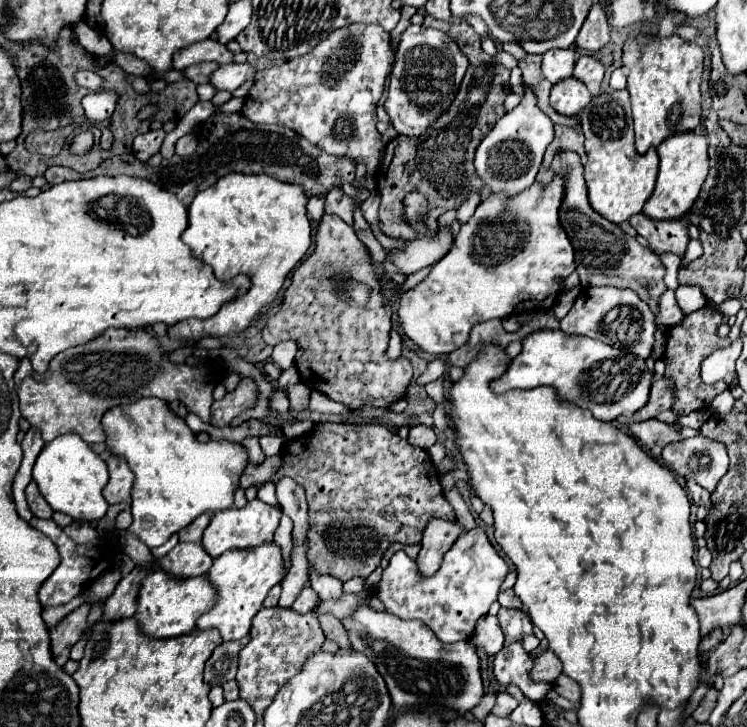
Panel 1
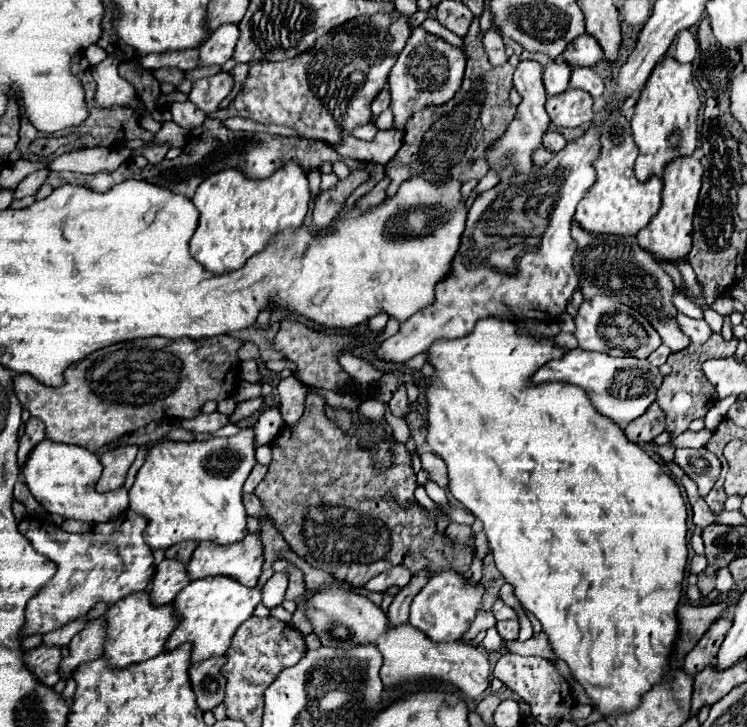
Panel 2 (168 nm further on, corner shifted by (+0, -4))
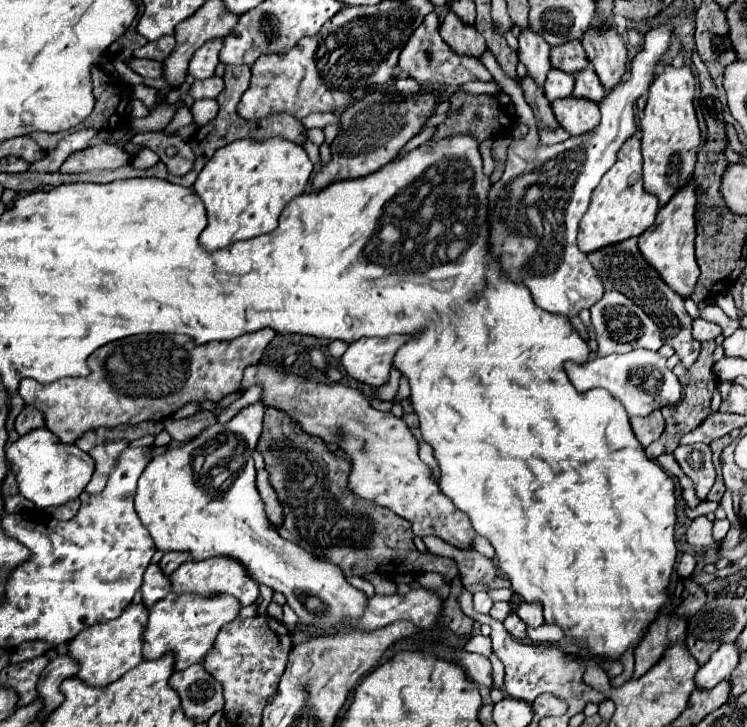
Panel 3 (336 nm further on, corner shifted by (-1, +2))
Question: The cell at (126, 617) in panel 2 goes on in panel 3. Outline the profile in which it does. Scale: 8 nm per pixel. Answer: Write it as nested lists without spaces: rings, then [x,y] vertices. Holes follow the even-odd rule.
[[[128,605],[120,617],[112,619],[112,623],[102,623],[100,627],[90,627],[90,631],[82,631],[68,645],[68,655],[78,661],[80,671],[76,677],[90,687],[106,687],[120,679],[126,671],[134,669],[142,661],[140,635],[144,631],[144,619],[148,609],[140,605]]]

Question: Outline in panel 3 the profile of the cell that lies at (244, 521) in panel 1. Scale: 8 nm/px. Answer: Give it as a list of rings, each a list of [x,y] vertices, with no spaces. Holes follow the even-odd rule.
[[[206,559],[200,563],[184,563],[180,565],[172,575],[170,575],[170,583],[172,583],[172,591],[176,595],[184,595],[184,593],[192,593],[192,595],[200,595],[200,597],[212,597],[212,595],[232,595],[240,601],[242,607],[250,605],[256,601],[258,597],[258,587],[256,583],[252,583],[252,579],[248,579],[248,575],[244,575],[242,571],[244,567],[240,567],[238,563],[232,563],[230,559]]]

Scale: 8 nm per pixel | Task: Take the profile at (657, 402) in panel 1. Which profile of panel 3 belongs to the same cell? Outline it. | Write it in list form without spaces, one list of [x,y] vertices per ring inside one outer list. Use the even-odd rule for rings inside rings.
[[[654,411],[648,417],[632,417],[630,425],[632,425],[632,431],[634,431],[636,439],[640,441],[640,445],[648,447],[652,441],[656,441],[662,435],[664,417],[660,411]]]

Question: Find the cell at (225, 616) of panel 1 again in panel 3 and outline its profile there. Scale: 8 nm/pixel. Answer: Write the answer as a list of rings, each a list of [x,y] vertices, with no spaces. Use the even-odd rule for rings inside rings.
[[[166,595],[148,609],[148,621],[142,635],[144,659],[160,659],[164,653],[172,653],[174,671],[184,671],[192,663],[202,663],[212,647],[212,639],[216,639],[216,631],[220,631],[224,623],[236,619],[238,611],[240,603],[228,599],[228,595],[220,595],[220,599],[196,599],[196,595],[176,599],[176,595]]]

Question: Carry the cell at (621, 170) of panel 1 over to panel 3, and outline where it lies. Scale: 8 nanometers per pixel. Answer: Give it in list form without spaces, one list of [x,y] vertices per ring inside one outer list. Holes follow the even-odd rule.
[[[632,137],[618,155],[618,161],[610,167],[610,171],[604,175],[596,191],[592,193],[590,207],[586,215],[580,221],[578,231],[578,247],[582,253],[594,253],[598,249],[604,249],[608,245],[616,245],[624,239],[638,237],[648,227],[654,225],[654,217],[658,213],[658,199],[654,195],[648,195],[642,187],[642,155],[640,155],[640,141],[638,137]]]

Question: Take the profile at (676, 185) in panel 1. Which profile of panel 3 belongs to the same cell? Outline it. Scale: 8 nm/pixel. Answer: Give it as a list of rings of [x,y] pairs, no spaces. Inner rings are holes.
[[[686,187],[686,191],[680,191],[680,195],[676,195],[676,199],[668,203],[668,207],[662,207],[658,211],[656,223],[648,231],[644,231],[644,235],[638,237],[638,249],[644,255],[646,263],[654,271],[658,271],[660,279],[682,299],[692,295],[700,277],[698,263],[694,259],[694,237],[696,237],[694,207],[696,207],[694,187]]]

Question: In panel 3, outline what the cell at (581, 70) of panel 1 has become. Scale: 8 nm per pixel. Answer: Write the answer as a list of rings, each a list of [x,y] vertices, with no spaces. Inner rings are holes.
[[[586,67],[584,71],[576,73],[576,87],[572,91],[574,97],[578,99],[590,99],[594,103],[600,103],[604,97],[604,85],[600,83],[600,79],[594,75],[592,67]]]

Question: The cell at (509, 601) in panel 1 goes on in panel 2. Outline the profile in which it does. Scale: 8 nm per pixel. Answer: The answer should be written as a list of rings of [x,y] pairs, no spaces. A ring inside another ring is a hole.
[[[501,599],[495,601],[495,605],[493,605],[491,611],[493,611],[493,615],[495,615],[497,621],[501,621],[501,619],[515,619],[515,621],[517,621],[517,619],[519,619],[517,613],[515,613],[505,601],[501,601]]]

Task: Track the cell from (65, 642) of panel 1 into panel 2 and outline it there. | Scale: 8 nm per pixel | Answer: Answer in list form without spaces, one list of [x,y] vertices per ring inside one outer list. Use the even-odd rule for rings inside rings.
[[[39,645],[27,653],[27,667],[43,681],[45,685],[55,685],[59,677],[59,661],[61,661],[61,647],[55,645]]]

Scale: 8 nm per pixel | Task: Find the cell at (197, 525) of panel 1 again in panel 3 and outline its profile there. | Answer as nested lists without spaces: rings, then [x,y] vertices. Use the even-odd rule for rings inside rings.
[[[170,551],[170,553],[164,553],[164,557],[160,559],[158,567],[160,567],[162,573],[168,577],[168,575],[172,575],[182,563],[186,563],[186,561],[188,561],[188,555],[184,555],[184,553],[176,553],[176,551]]]

